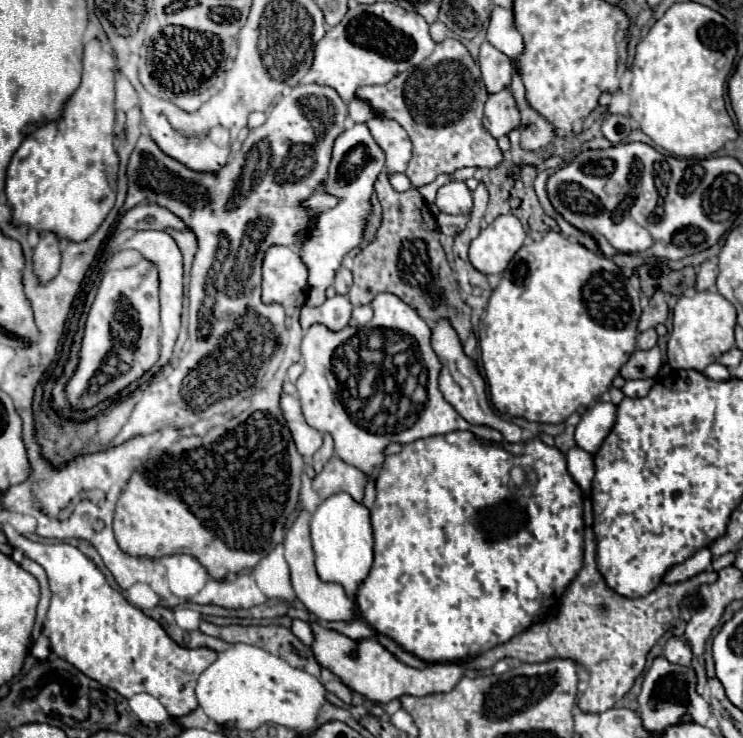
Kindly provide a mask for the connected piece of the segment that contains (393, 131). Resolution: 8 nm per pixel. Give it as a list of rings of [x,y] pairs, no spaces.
[[[371,118],[367,122],[375,142],[387,154],[387,174],[405,172],[407,162],[411,160],[411,140],[407,132],[399,126],[399,122],[391,122],[391,118]]]

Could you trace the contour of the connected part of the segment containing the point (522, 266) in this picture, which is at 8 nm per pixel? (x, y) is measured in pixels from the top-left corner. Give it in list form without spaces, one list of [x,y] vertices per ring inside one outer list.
[[[547,232],[539,242],[523,246],[513,256],[489,298],[479,328],[479,348],[491,402],[501,414],[541,424],[565,422],[581,406],[593,404],[609,390],[613,378],[635,350],[639,316],[639,292],[611,260],[569,242],[557,232]]]

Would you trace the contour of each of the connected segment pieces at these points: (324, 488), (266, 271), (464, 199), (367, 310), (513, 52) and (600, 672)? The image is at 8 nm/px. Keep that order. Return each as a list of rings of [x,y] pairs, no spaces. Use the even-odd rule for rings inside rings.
[[[333,456],[321,474],[317,474],[311,482],[313,490],[325,500],[333,494],[345,492],[349,494],[355,502],[363,500],[365,494],[365,486],[369,482],[369,476],[363,474],[359,468],[355,466],[347,466],[341,458]]]
[[[271,246],[263,260],[263,302],[279,302],[285,308],[293,308],[303,300],[307,288],[307,266],[303,266],[303,260],[299,258],[299,252],[287,248],[287,246]]]
[[[447,182],[439,188],[435,204],[445,214],[469,214],[473,208],[471,190],[465,182]]]
[[[371,306],[353,308],[353,316],[351,316],[349,326],[367,326],[367,322],[371,322],[371,318],[373,318],[373,308]]]
[[[499,6],[493,8],[491,22],[487,28],[487,40],[503,54],[507,54],[515,66],[519,64],[519,54],[523,54],[523,36],[513,24],[513,10]]]
[[[584,529],[584,556],[583,566],[575,580],[569,584],[561,598],[559,614],[551,620],[545,620],[543,624],[533,624],[527,630],[515,634],[505,644],[499,644],[483,654],[477,654],[473,658],[465,658],[461,662],[455,662],[463,666],[467,672],[479,672],[485,668],[493,668],[497,660],[505,656],[519,658],[521,662],[545,662],[551,658],[571,658],[577,664],[581,664],[589,674],[589,686],[579,698],[579,708],[583,712],[605,712],[615,706],[617,700],[621,700],[635,680],[641,676],[645,668],[645,660],[653,644],[667,632],[665,626],[655,622],[655,612],[659,608],[671,608],[675,616],[681,614],[679,606],[687,600],[695,600],[699,594],[699,588],[705,584],[715,582],[713,572],[701,572],[685,582],[679,584],[659,584],[653,592],[649,592],[643,598],[631,600],[623,598],[619,594],[613,594],[611,588],[607,588],[603,576],[597,572],[595,564],[595,536],[593,529]]]

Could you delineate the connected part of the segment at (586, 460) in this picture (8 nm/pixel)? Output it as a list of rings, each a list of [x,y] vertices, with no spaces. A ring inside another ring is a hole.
[[[573,446],[567,452],[567,468],[571,478],[579,484],[579,488],[583,490],[585,496],[591,494],[591,478],[595,474],[593,468],[593,456],[587,454],[585,450],[579,450],[579,446]]]

